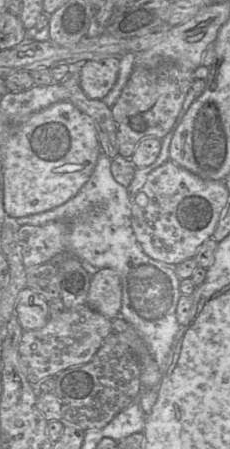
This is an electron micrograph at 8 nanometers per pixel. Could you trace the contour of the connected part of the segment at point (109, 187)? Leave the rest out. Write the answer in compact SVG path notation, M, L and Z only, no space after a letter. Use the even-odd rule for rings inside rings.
M206 80L194 81L173 127L161 140L162 148L158 158L147 167L136 168L133 180L127 188L113 178L112 160L101 153L91 177L73 198L51 210L16 218L19 227L42 226L50 221L64 223L68 227L65 251L76 256L90 269L111 268L119 274L122 284L120 316L133 326L147 345L162 375L171 363L172 343L181 326L176 317L177 304L182 295L181 279L174 266L149 257L139 246L131 224L130 196L139 193L149 173L169 160L169 148L175 131L191 104L201 96L205 88Z

